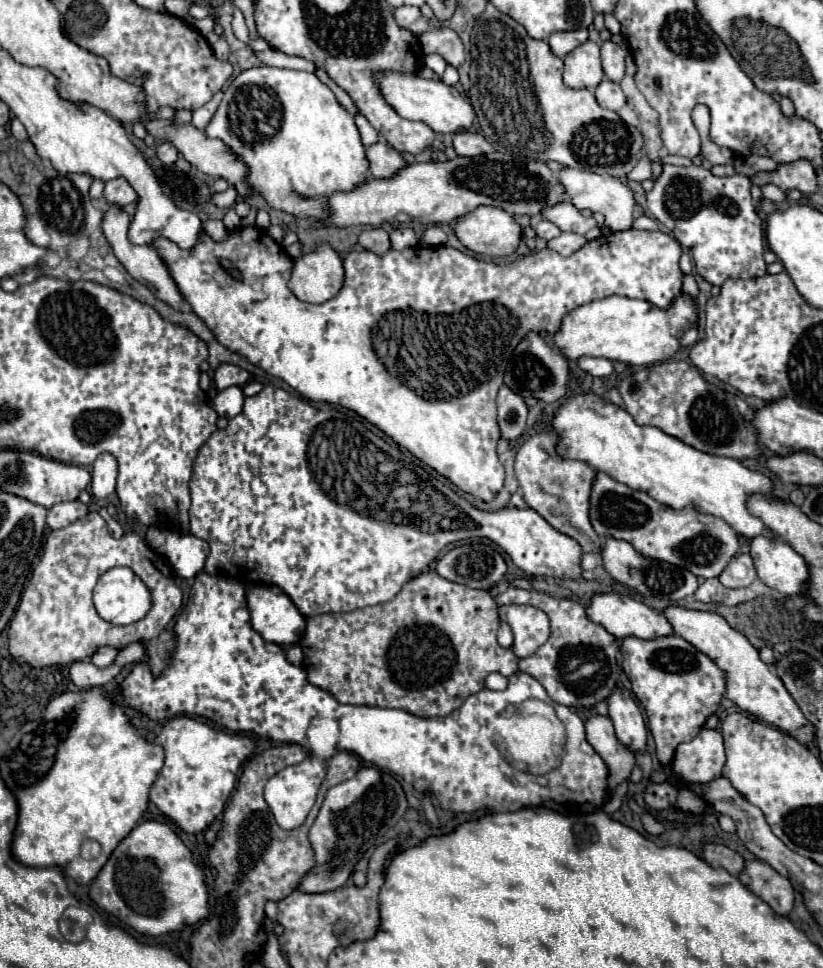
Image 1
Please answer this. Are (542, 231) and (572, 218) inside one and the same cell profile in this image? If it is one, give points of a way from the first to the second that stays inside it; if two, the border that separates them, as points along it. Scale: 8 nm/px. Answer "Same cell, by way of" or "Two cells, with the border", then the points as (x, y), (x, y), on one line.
Two cells, with the border (539, 218), (542, 218), (543, 220), (548, 220), (549, 222), (553, 222), (553, 224), (556, 224), (562, 231)

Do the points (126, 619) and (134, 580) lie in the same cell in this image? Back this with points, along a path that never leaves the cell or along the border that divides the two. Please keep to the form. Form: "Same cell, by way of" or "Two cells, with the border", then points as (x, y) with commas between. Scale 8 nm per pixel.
Same cell, by way of (136, 599)

